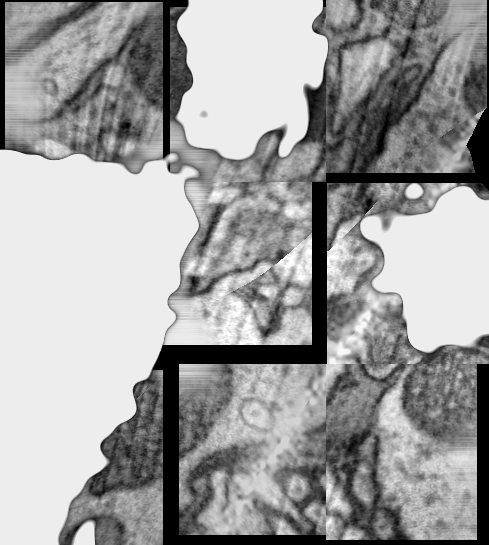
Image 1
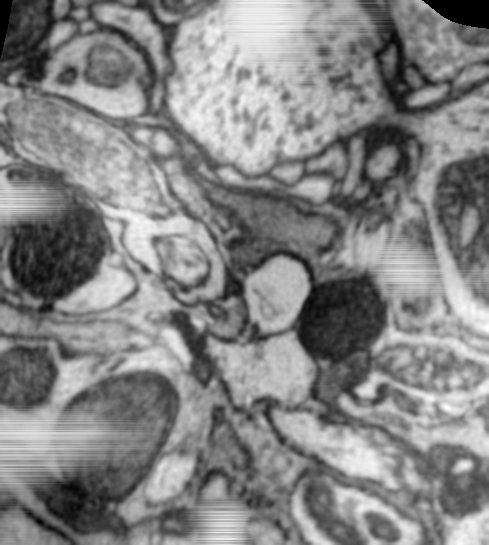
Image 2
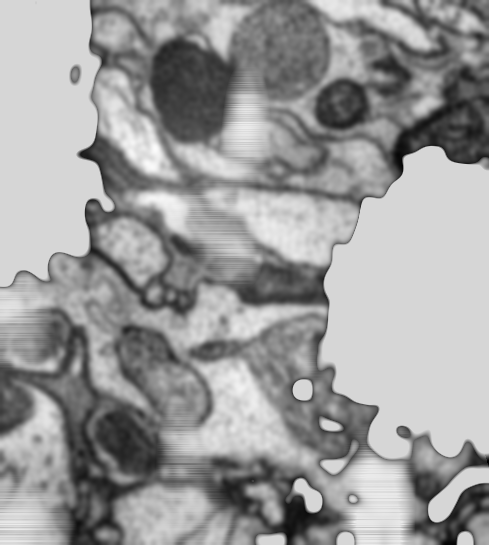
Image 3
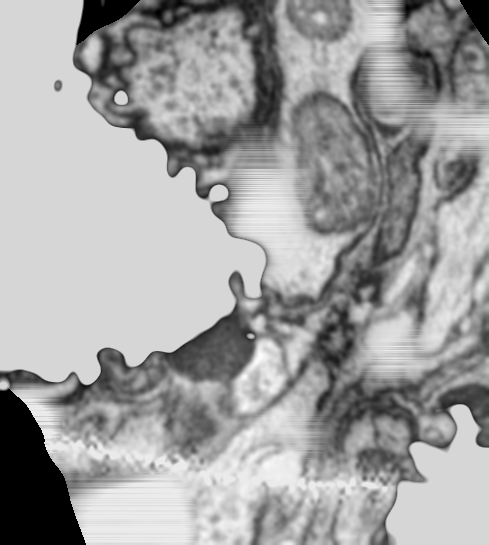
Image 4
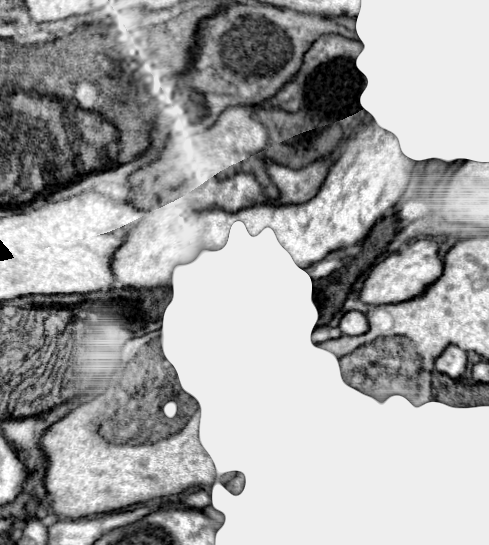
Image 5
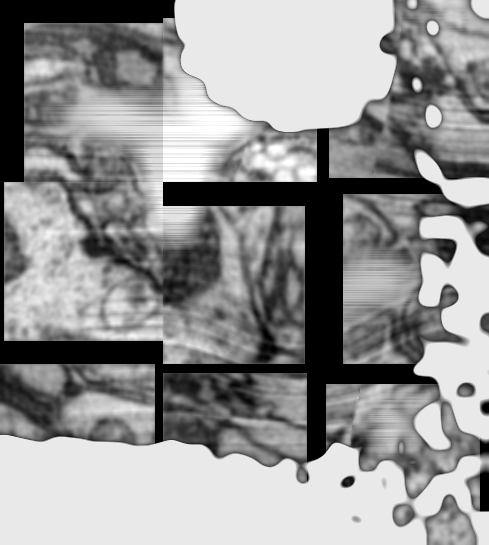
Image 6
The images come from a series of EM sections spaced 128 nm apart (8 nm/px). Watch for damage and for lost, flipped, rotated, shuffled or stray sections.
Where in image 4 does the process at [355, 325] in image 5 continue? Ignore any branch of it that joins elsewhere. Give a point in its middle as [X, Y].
[258, 324]

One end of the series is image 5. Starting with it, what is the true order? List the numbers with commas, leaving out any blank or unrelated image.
5, 3, 1, 4, 6, 2

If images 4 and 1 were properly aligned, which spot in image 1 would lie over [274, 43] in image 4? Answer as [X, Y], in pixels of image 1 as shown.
[156, 514]

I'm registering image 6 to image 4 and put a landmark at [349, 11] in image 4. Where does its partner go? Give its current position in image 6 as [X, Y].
[132, 433]

